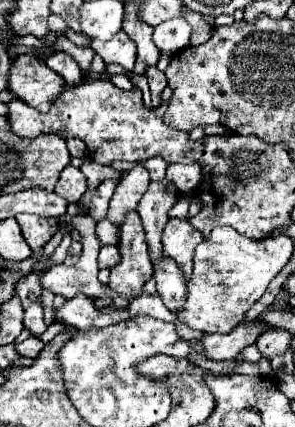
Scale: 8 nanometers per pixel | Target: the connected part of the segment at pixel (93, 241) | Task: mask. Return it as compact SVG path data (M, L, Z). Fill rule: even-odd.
M74 217L74 227L82 233L84 251L82 257L68 267L64 263L52 265L44 275L40 277L42 289L52 291L54 295L64 295L66 299L72 299L78 293L90 295L94 299L106 297L106 287L98 281L98 239L94 235L96 223L92 223L90 217Z

